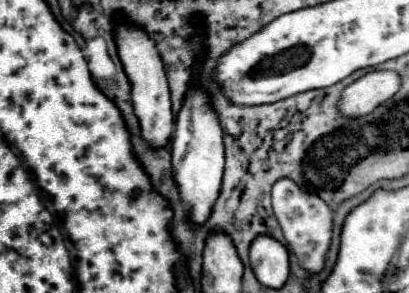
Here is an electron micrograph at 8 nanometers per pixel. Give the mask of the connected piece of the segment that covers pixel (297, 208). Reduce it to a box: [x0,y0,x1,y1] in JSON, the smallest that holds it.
[272,178,332,274]

